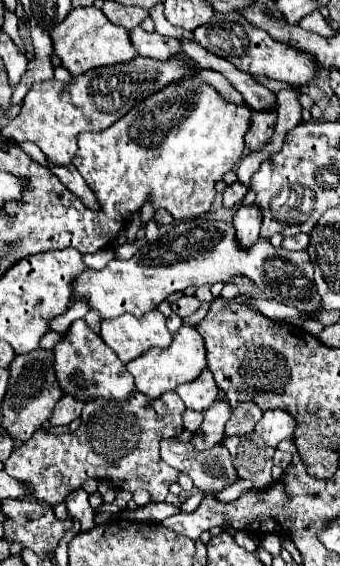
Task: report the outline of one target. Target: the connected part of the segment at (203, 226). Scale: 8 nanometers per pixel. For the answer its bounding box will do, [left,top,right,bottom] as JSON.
[71,219,319,319]

